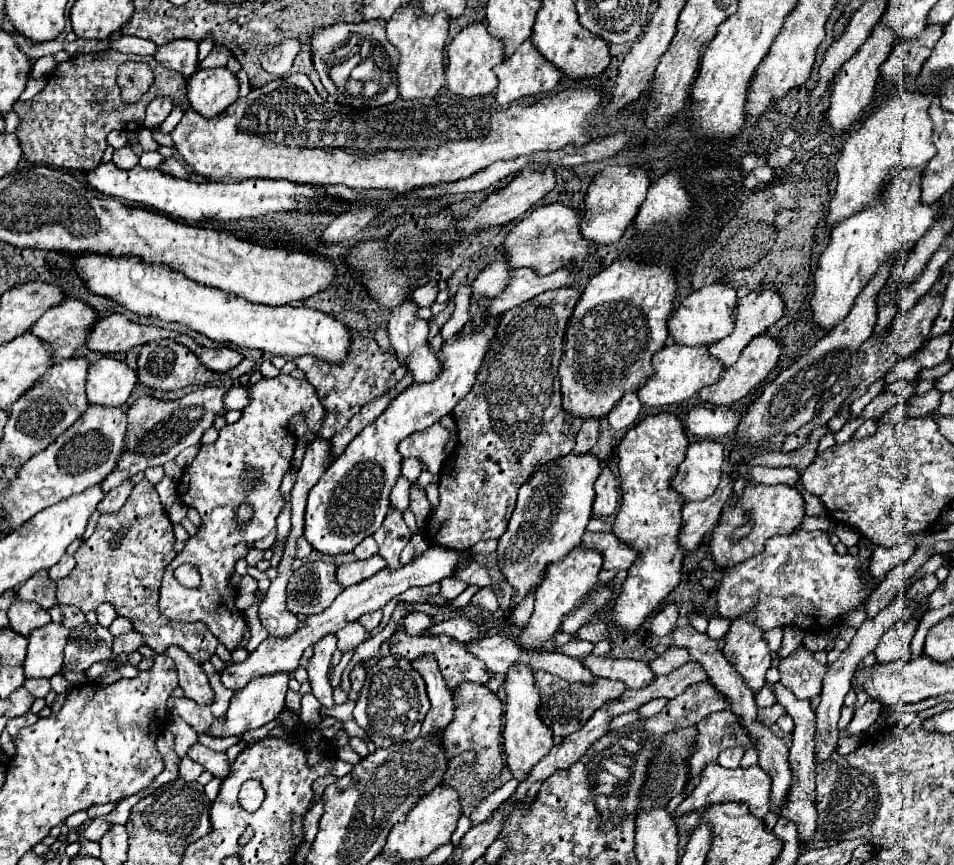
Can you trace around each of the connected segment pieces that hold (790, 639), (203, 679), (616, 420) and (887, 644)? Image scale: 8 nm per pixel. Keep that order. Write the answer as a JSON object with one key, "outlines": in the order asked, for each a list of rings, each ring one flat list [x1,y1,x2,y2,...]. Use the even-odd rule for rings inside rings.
{"outlines":[[[796,626,785,627,781,647,777,652,779,659,788,657,800,648,804,635,805,631]],[[171,646,167,652,165,652,169,658,173,658,175,666,177,666,177,672,179,672,179,686,185,690,185,696,187,698,193,698,195,702,201,702,205,706,213,704,215,700,215,694,209,686,209,680,203,672,203,668,193,662,181,648,177,646]],[[629,392,619,400,617,408,607,416,607,420,613,430,625,430,637,420,639,412,641,412,641,402,635,392]],[[895,622,889,630,881,636,875,656,877,662,895,662,895,660,909,660,911,658,911,638,915,632,913,622]]]}

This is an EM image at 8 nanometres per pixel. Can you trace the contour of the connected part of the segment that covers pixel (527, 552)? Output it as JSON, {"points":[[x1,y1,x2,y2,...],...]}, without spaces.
{"points":[[567,454,541,466,529,482,519,488,515,512,497,548,499,568,515,590,513,602,521,602,529,588,541,584,547,564,565,558,573,546,581,544,583,532,591,520,591,504,595,498,593,484,599,474,601,464,591,454]]}

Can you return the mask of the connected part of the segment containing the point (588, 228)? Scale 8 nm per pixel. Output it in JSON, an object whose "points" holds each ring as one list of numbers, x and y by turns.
{"points":[[639,166,605,168,601,174,593,178,593,182,587,188,585,208,581,212,581,228,579,228,583,238,587,238,595,246,607,246,617,242,623,236,625,228,635,218,641,202,645,200,647,190,649,190,649,178,643,168]]}

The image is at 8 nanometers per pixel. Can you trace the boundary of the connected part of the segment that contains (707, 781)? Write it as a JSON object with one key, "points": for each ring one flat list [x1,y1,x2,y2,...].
{"points":[[711,762,703,774,701,774,701,782,699,786,679,804,677,808,677,816,687,814,691,810,699,810,699,808,707,808,709,804,719,804,719,802,745,802,751,810,753,816,757,818,765,818,765,814,769,812,769,790,771,790,771,778,769,774,765,774,765,770,761,770,757,764,749,766,749,768,723,768,717,762]]}

